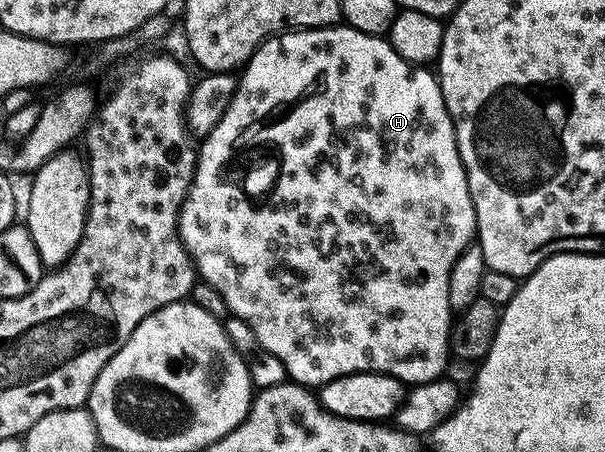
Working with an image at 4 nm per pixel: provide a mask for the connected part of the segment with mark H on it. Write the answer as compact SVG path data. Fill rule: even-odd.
M335 25L333 27L287 29L270 36L254 50L254 55L246 62L245 67L241 68L237 81L238 87L234 91L234 96L224 117L220 117L216 129L212 129L212 133L208 133L201 140L202 147L200 143L197 148L194 179L190 183L186 200L183 201L182 208L178 211L178 235L182 238L182 244L186 246L186 252L194 261L197 278L203 283L212 285L212 289L216 289L216 293L220 293L220 297L224 297L224 305L228 305L230 315L244 321L248 325L248 329L252 329L252 333L256 333L256 341L260 341L260 345L264 345L264 349L268 349L268 353L280 357L287 376L293 382L301 383L304 387L320 389L328 381L336 381L336 377L364 373L365 371L378 371L382 375L391 375L407 385L432 383L443 378L445 371L442 370L445 369L446 362L451 362L452 359L450 350L452 312L448 301L448 277L452 277L452 265L456 265L460 253L464 253L464 249L475 242L478 226L476 225L476 209L472 205L472 193L468 189L468 177L464 165L460 161L460 153L456 145L454 122L444 105L444 93L442 86L438 84L437 74L425 66L404 61L404 57L400 57L400 53L396 53L396 49L392 49L389 38L360 33L345 25Z

